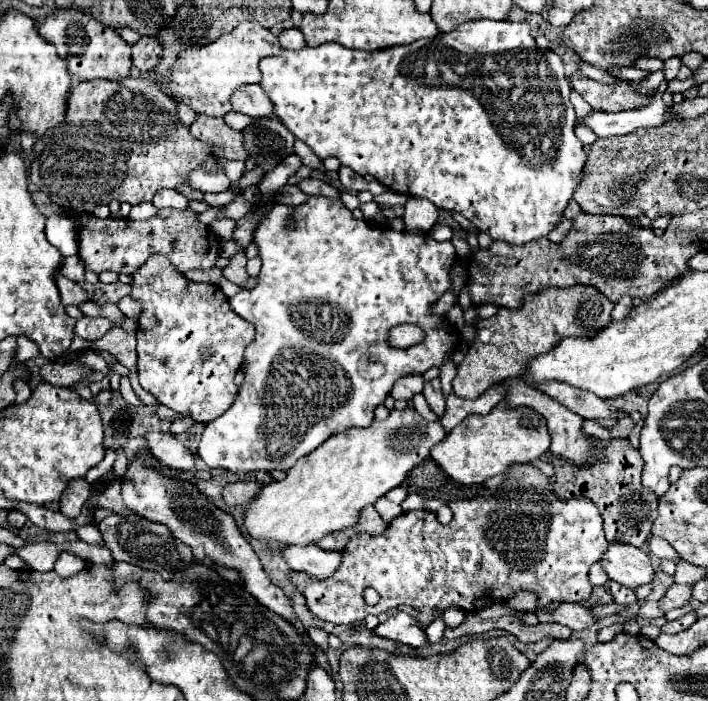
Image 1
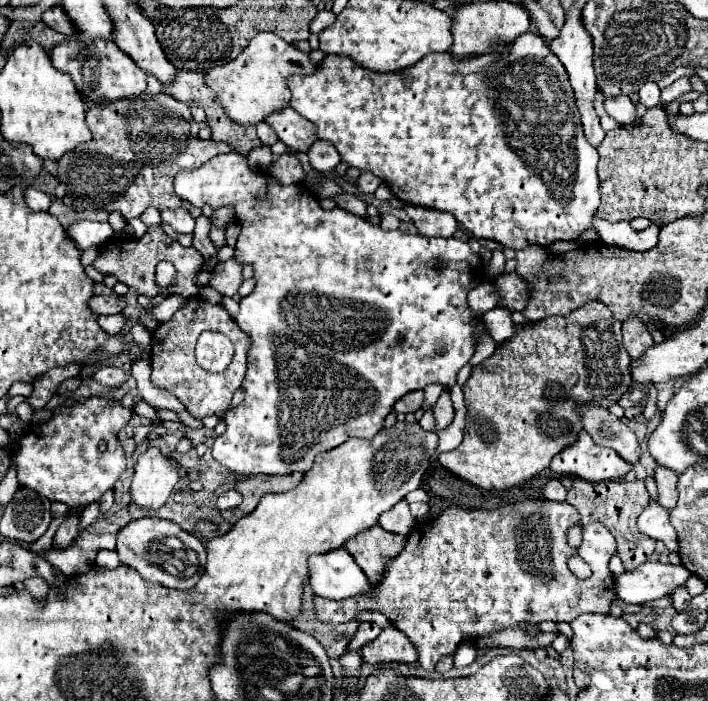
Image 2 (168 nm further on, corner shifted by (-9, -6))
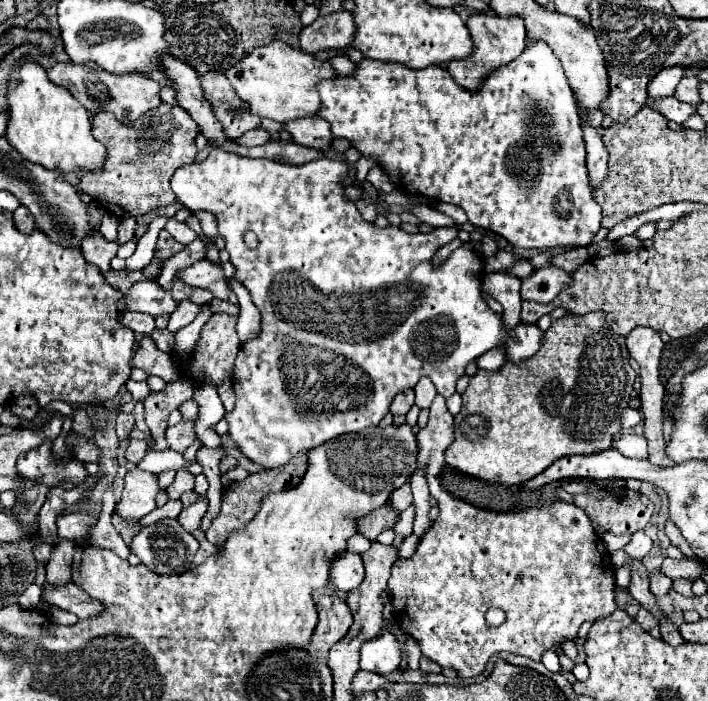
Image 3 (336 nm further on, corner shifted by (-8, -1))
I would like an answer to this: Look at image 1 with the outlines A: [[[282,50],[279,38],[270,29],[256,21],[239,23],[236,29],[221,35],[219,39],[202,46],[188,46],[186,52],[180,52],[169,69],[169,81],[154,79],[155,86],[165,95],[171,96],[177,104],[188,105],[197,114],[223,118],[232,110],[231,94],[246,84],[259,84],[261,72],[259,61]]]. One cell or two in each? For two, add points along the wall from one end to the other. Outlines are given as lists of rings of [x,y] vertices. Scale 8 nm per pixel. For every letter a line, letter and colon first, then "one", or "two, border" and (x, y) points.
A: one

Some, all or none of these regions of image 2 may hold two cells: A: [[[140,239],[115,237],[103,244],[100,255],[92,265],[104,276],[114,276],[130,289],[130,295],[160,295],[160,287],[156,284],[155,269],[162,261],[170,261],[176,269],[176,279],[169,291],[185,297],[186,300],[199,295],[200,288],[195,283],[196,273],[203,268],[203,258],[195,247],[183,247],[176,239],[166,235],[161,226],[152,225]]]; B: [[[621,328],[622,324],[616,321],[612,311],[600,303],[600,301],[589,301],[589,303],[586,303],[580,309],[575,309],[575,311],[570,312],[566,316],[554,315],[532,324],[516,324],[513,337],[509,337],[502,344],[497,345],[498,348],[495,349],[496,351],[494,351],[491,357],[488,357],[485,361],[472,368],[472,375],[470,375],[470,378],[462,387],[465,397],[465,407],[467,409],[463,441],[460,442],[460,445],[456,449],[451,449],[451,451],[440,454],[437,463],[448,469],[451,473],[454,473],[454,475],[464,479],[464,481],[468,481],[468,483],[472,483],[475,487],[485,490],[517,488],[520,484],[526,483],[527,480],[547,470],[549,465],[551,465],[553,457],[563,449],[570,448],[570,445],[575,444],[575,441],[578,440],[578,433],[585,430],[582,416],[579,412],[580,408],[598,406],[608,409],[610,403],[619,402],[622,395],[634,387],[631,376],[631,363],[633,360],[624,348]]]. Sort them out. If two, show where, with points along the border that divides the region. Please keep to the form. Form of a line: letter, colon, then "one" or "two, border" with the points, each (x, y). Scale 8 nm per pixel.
A: one
B: one

